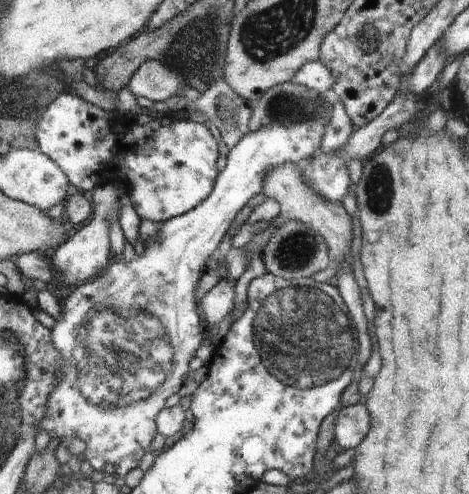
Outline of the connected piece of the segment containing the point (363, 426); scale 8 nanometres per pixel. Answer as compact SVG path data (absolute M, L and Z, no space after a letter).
M364 404L344 406L336 412L334 440L341 451L356 448L370 430L370 414Z

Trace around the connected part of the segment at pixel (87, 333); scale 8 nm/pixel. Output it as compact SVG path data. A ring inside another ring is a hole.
M324 99L324 104L322 104L322 106L320 106L320 108L318 108L318 110L316 110L316 112L314 112L314 116L312 116L312 118L306 118L306 120L298 120L298 122L286 122L286 124L280 124L280 122L272 122L272 124L268 124L268 126L264 126L264 128L260 128L260 130L256 130L256 131L250 131L250 132L248 132L248 134L246 134L246 136L242 136L242 138L240 138L240 142L238 142L238 144L236 144L236 146L233 146L233 147L232 147L232 148L231 148L231 149L229 149L229 150L226 150L226 155L227 155L227 158L226 158L226 166L224 166L224 170L222 170L222 171L221 171L221 172L219 172L219 173L218 173L218 176L217 176L217 177L216 177L216 180L215 180L215 183L214 183L214 188L213 188L213 189L212 189L212 192L210 192L210 194L209 194L209 195L208 195L208 198L206 198L206 200L204 200L204 202L201 202L201 203L200 203L200 204L198 204L198 206L196 206L196 208L193 208L193 209L192 209L192 210L189 210L189 211L188 211L188 212L185 212L185 213L184 213L184 214L181 214L181 215L180 215L180 216L177 216L177 217L174 217L174 218L171 218L171 219L168 219L168 220L167 220L167 221L163 221L163 222L162 222L162 226L160 226L160 228L158 228L158 234L156 234L156 236L154 236L154 238L152 238L152 240L150 240L150 242L148 242L148 244L145 244L145 249L144 249L144 252L143 252L143 254L142 254L142 255L141 255L141 256L139 256L139 255L138 255L138 256L136 256L136 258L134 258L134 260L130 260L130 262L125 262L125 261L124 261L124 260L123 260L123 259L120 259L120 260L119 260L119 261L118 261L118 260L115 260L115 261L114 261L114 262L112 262L112 264L110 264L110 268L109 268L109 269L108 269L108 270L106 270L106 272L105 272L105 273L104 273L104 274L100 274L100 276L97 276L97 277L96 277L96 278L94 278L94 279L93 279L93 280L90 280L90 282L86 282L86 283L82 283L82 286L78 286L78 288L76 288L76 289L74 289L74 290L73 290L73 291L71 291L71 292L70 292L70 296L68 296L68 298L62 298L62 304L63 304L63 311L62 311L62 320L55 320L55 321L56 321L56 322L54 322L54 326L52 326L52 330L53 330L53 344L54 344L54 348L56 348L56 350L58 350L58 352L60 352L60 356L62 356L62 358L64 358L64 368L62 368L62 376L60 376L60 384L59 384L59 385L58 385L58 386L56 386L56 388L54 388L54 392L53 392L53 393L52 393L52 394L50 394L50 396L49 396L49 400L48 400L48 403L47 403L47 404L46 404L46 412L45 412L45 413L44 413L44 416L42 416L42 422L38 422L38 430L44 430L44 432L48 432L48 434L50 434L50 436L51 436L51 437L52 437L52 438L60 438L60 439L62 439L62 438L68 438L68 436L73 436L73 437L74 437L74 438L80 438L80 440L82 440L82 442L84 442L84 444L86 444L86 448L84 448L84 456L86 456L86 460L88 460L88 462L90 462L90 464L91 464L91 465L92 465L92 468L94 468L94 470L101 470L101 471L104 471L104 468L105 468L105 466L106 466L106 464L110 464L110 465L112 465L112 466L114 466L114 467L115 467L115 468L116 468L116 471L115 471L115 476L118 476L118 475L120 475L120 476L126 476L126 475L127 475L127 474L128 474L128 473L129 473L129 472L130 472L130 470L132 470L132 469L133 469L133 468L136 468L136 467L138 467L138 465L139 465L139 464L140 464L140 462L142 462L142 458L146 458L146 453L147 453L147 452L152 452L152 451L151 451L151 450L150 450L150 444L152 444L152 440L154 440L154 436L156 436L156 434L158 434L158 433L159 433L159 432L158 432L158 431L157 431L157 428L156 428L156 416L157 416L157 414L158 414L158 412L160 412L160 410L162 410L162 408L164 408L164 402L166 402L166 400L168 400L168 398L170 398L170 396L172 396L172 394L176 394L176 392L178 392L178 390L180 390L180 388L182 388L182 386L183 386L183 384L184 384L184 382L185 382L185 380L186 380L186 379L187 379L187 378L188 378L188 377L189 377L189 376L190 376L190 375L191 375L191 373L190 373L190 370L189 370L189 368L188 368L188 364L190 364L190 360L192 360L192 358L194 358L194 357L195 357L195 354L196 354L196 350L198 350L198 348L199 348L199 347L200 347L200 346L201 346L201 345L200 345L200 344L202 344L202 331L203 331L203 327L202 327L202 325L200 325L200 316L199 316L199 315L198 315L198 308L196 308L196 305L197 305L197 302L196 302L196 294L194 294L194 292L196 292L196 284L198 284L198 280L200 280L200 276L201 276L201 274L202 274L202 272L204 272L204 271L205 271L205 270L206 270L206 267L205 267L205 264L206 264L206 260L208 260L208 258L209 258L209 257L210 257L210 256L211 256L211 254L212 254L212 252L214 252L214 250L216 250L216 247L217 247L217 246L218 246L218 244L220 244L220 241L221 241L221 240L222 240L222 238L224 238L224 236L226 236L226 233L227 233L227 231L228 231L228 230L229 230L229 228L230 228L230 226L232 226L232 222L234 222L234 218L236 218L236 214L238 214L238 212L240 212L240 210L242 210L242 208L244 208L244 206L246 206L246 204L248 204L248 200L250 200L250 198L252 198L252 197L253 197L253 196L254 196L254 195L255 195L255 194L260 194L260 192L262 192L262 184L264 184L264 178L266 178L266 174L268 174L268 172L270 172L270 170L274 170L274 168L278 168L278 166L282 166L282 164L297 164L297 165L298 165L298 164L302 164L302 163L303 163L303 162L306 162L306 161L307 161L307 160L308 160L308 159L310 159L310 158L311 158L311 157L312 157L312 156L313 156L313 154L314 154L314 152L319 152L319 151L320 151L320 147L321 147L321 146L322 146L322 136L324 136L324 128L326 128L326 124L328 124L328 120L330 120L330 112L332 112L332 104L330 104L330 103L329 103L329 102L328 102L328 101L326 101L326 100L325 100L325 99ZM88 358L100 358L100 360L106 360L106 362L114 362L114 364L116 364L116 366L112 366L112 364L100 364L100 366L102 366L102 370L104 370L104 374L102 374L102 370L100 370L100 366L96 366L96 364L92 364L92 368L94 368L94 370L90 370L90 376L88 376L88 366L86 366L86 362L96 362L96 360L88 360ZM116 358L148 358L148 362L150 362L150 358L168 358L168 360L170 360L170 364L172 364L172 358L174 358L174 366L171 366L171 368L170 368L170 374L166 374L166 380L164 380L164 382L162 382L162 386L158 386L158 390L154 390L154 394L152 394L152 390L150 390L150 388L146 388L146 386L140 386L140 384L136 384L136 374L134 374L134 372L130 372L130 370L126 370L126 368L124 368L124 366L120 366L120 364L118 364L118 360L116 360ZM108 372L112 372L112 374L126 374L126 376L128 376L128 378L130 378L130 380L128 380L128 382L130 382L130 384L126 384L126 386L116 386L116 384L114 384L114 386L112 386L112 384L110 384L110 388L108 388L108 390L104 390L104 392L106 392L106 394L104 394L104 392L102 392L102 396L104 396L104 398L98 398L98 396L100 396L100 388L98 388L98 386L96 386L96 380L98 380L98 378L102 378L102 376L104 376L104 378L106 378L106 376L108 376Z

